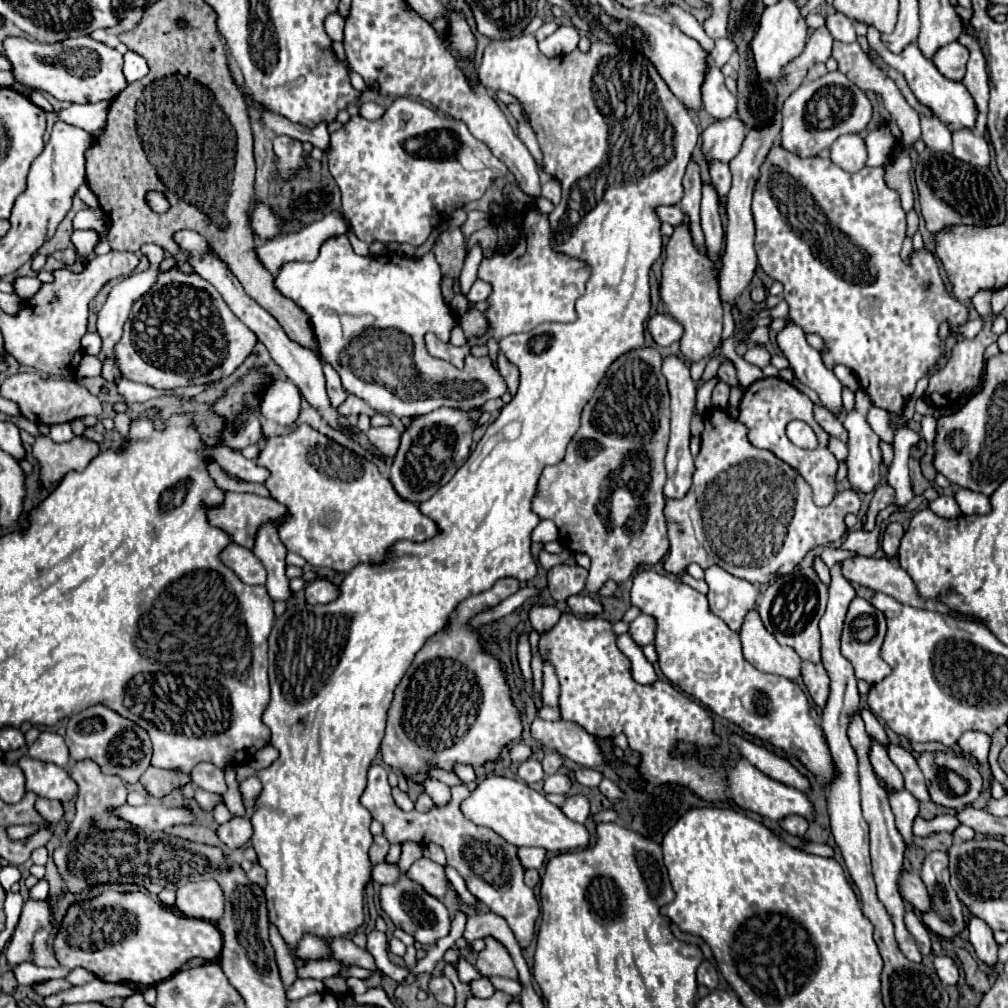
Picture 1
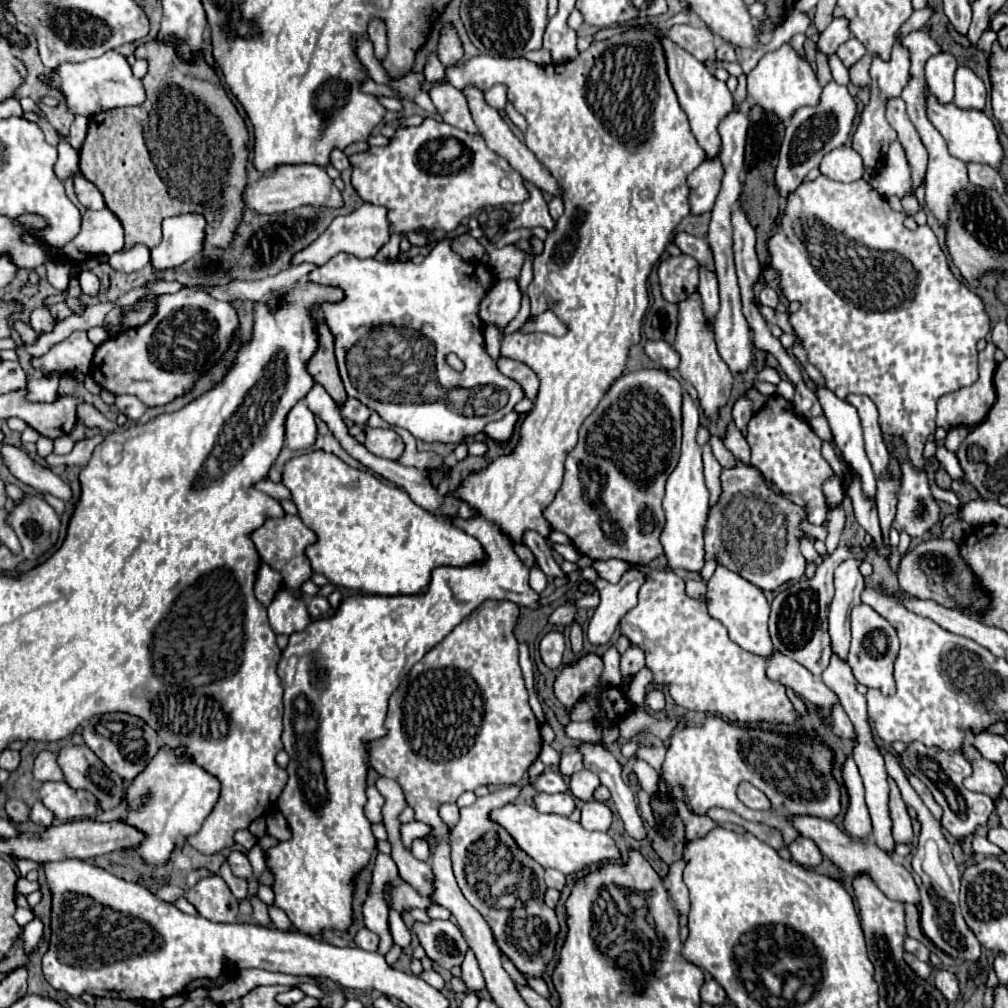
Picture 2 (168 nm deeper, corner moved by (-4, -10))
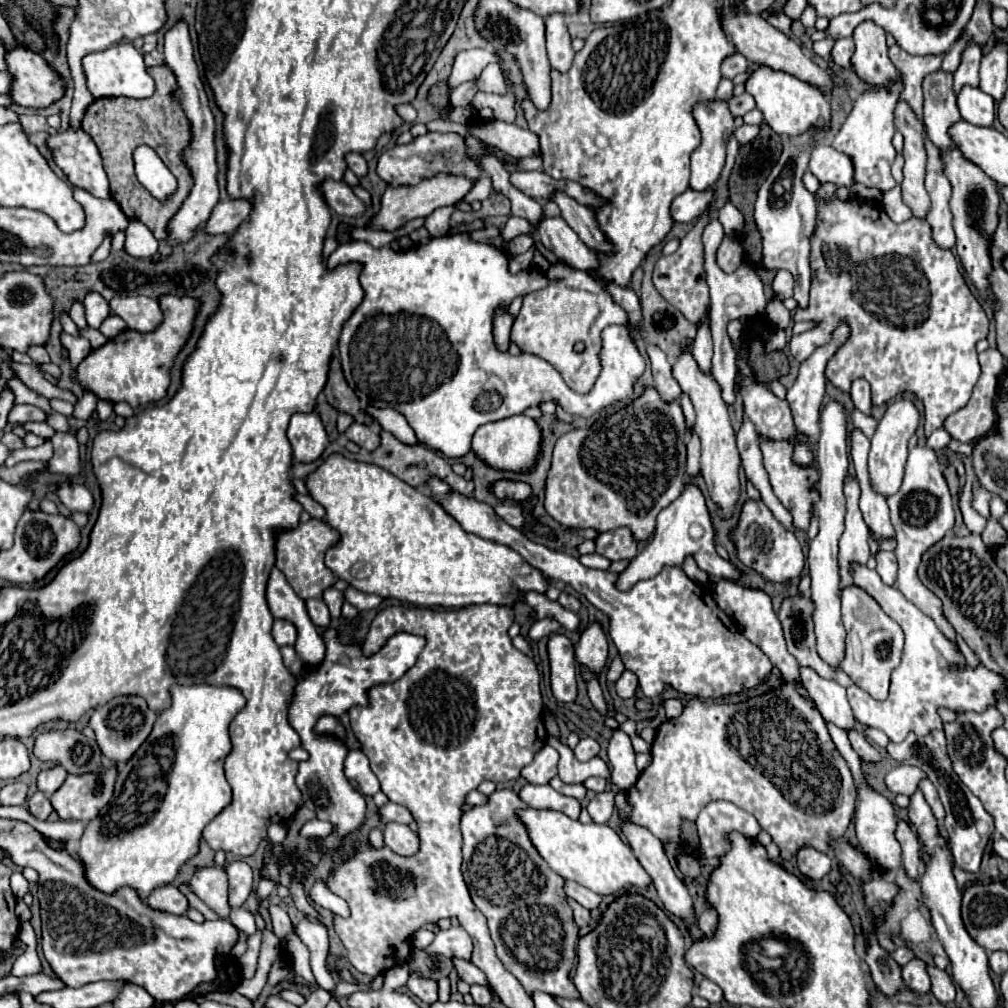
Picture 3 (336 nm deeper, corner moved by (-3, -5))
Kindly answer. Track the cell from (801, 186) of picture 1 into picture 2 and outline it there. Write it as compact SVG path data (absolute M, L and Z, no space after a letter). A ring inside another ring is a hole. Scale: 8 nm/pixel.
M820 175L816 181L804 181L796 193L792 193L788 197L788 205L784 211L784 217L780 221L780 225L776 227L776 235L770 237L768 241L768 249L772 255L772 267L780 271L780 287L782 293L788 297L788 301L800 301L800 309L796 313L790 315L790 325L794 329L794 333L800 337L800 345L804 347L806 355L808 355L808 363L816 365L820 369L820 373L826 379L826 387L836 393L836 397L846 399L850 393L862 393L868 395L880 413L880 427L882 433L892 433L892 435L900 435L908 447L908 457L916 467L924 467L926 459L922 455L924 445L928 441L928 437L934 435L936 431L936 401L952 391L958 391L962 387L968 387L972 383L976 383L978 379L978 351L976 351L976 343L980 339L984 339L990 331L990 319L988 313L984 309L982 299L972 293L964 283L960 283L954 273L948 267L948 259L944 255L944 251L940 249L934 231L928 225L918 225L916 231L910 231L904 227L906 215L894 211L888 201L878 195L864 179L854 181L854 183L838 183L832 181L824 175Z

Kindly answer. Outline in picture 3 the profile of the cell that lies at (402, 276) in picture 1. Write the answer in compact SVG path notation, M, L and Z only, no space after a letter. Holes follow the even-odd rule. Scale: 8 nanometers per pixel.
M465 234L431 238L427 246L415 246L407 252L395 252L389 246L377 250L369 242L341 244L327 258L327 270L335 270L341 264L361 264L359 282L365 290L363 302L345 322L339 336L339 354L347 384L359 398L365 392L369 404L373 400L375 408L393 406L399 410L407 418L417 440L429 448L441 450L447 458L461 458L467 454L471 450L471 438L481 424L521 414L525 408L537 406L543 400L561 404L565 412L585 418L609 406L625 406L633 396L635 378L645 370L645 356L637 350L625 326L607 326L607 330L603 330L603 370L589 394L573 392L565 386L561 374L553 372L551 364L533 354L511 356L509 352L495 350L491 334L493 310L501 306L507 308L515 296L525 296L547 286L547 278L535 268L509 274L505 252L489 244L471 242Z

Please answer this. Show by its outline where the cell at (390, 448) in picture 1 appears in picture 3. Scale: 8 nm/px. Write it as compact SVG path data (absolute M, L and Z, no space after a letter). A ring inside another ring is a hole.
M353 422L347 428L345 436L349 440L353 440L355 444L359 444L361 448L367 448L369 452L373 452L375 448L379 448L379 444L381 444L381 438L379 438L377 430L371 428L371 426L367 426L367 424L359 424L359 422Z

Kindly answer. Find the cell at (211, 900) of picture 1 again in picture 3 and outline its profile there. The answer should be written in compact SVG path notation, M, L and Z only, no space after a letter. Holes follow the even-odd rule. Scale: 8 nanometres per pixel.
M211 866L197 870L189 886L217 916L229 916L231 906L227 900L227 874L223 874L223 868Z

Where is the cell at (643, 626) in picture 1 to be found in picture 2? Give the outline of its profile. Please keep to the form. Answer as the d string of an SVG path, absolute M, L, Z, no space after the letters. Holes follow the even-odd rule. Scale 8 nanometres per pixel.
M628 647L628 651L622 655L620 659L620 673L622 673L622 683L618 685L620 691L624 691L624 695L628 693L628 681L632 681L638 671L644 667L644 653L638 647Z

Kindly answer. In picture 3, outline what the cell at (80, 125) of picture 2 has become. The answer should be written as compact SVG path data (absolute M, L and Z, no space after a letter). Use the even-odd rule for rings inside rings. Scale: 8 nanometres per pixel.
M69 128L49 136L47 144L53 150L57 166L75 188L83 188L95 198L109 196L107 174L103 170L99 150L89 134L81 128Z

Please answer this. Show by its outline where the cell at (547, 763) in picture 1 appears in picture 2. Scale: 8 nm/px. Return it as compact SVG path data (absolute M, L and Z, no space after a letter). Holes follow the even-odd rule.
M574 749L574 751L566 753L566 755L562 755L560 771L562 771L564 775L572 775L572 773L582 771L582 769L584 769L584 765L582 765L582 755L580 755L578 749Z

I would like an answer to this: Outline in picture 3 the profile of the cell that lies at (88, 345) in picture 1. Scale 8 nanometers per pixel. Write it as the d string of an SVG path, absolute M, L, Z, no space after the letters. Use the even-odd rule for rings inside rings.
M87 292L85 294L85 310L87 310L87 324L91 328L99 328L101 322L109 316L109 304L99 292Z

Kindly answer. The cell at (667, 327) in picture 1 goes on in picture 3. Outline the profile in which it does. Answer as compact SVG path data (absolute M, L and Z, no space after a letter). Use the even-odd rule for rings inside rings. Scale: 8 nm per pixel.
M649 344L649 346L647 346L647 354L649 354L649 360L651 360L653 382L655 382L655 388L659 390L659 394L661 394L661 398L663 398L665 402L679 400L681 388L679 388L679 384L677 384L675 378L673 378L671 362L669 362L667 354L665 354L659 346L655 346L655 344Z

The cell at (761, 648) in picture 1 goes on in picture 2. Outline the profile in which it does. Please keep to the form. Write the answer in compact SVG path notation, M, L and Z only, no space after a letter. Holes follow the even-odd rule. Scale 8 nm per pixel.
M772 653L772 657L768 659L766 675L786 687L792 687L802 699L818 707L832 709L838 703L838 697L832 689L828 689L820 679L814 679L814 675L806 667L792 659L786 659L782 653Z

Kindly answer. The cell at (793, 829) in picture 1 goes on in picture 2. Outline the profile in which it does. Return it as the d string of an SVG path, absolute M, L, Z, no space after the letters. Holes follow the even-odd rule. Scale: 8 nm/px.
M798 837L794 843L788 845L788 851L792 855L792 861L796 861L802 867L816 867L822 863L820 849L808 837Z

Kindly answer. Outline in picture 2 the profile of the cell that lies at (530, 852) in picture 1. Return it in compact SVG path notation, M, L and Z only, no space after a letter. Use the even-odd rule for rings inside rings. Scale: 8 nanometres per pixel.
M546 869L546 877L544 879L546 879L548 887L558 889L558 891L562 891L564 885L566 885L566 877L560 871L556 871L556 869Z

